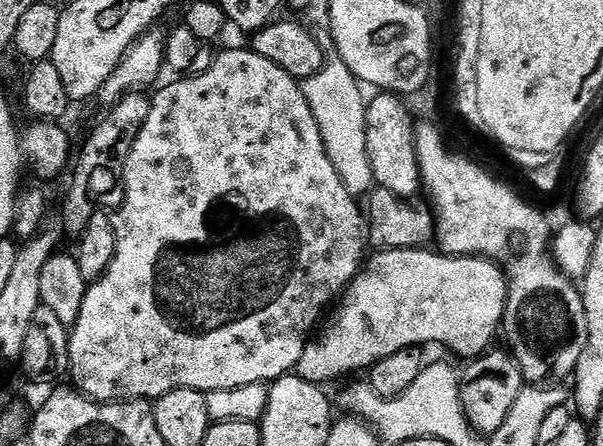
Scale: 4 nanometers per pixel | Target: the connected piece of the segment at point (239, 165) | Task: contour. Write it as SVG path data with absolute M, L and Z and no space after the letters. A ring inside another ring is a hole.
M244 48L244 50L223 50L219 55L214 55L210 68L203 74L183 76L178 80L171 81L175 82L169 83L164 90L156 89L154 91L156 94L153 94L151 98L149 116L145 120L145 124L139 129L137 140L129 152L127 163L123 166L121 209L118 211L120 214L116 213L113 218L115 223L115 255L113 260L109 264L107 273L102 274L99 281L88 285L87 295L81 304L81 312L77 316L74 326L70 327L71 343L69 344L69 356L71 357L71 368L69 378L75 381L72 382L74 389L78 390L80 394L86 394L88 398L93 399L95 402L154 400L181 388L206 392L208 390L220 390L221 388L241 388L245 384L257 384L258 382L270 384L279 378L284 378L286 374L292 373L298 367L309 339L316 333L315 325L318 324L319 317L323 314L323 309L331 301L334 303L346 291L365 262L365 257L363 258L363 242L365 246L364 211L361 209L361 206L355 203L358 202L356 195L350 194L345 188L341 176L337 176L337 168L333 168L333 164L325 152L325 144L321 140L321 128L309 108L307 96L303 93L302 85L296 79L288 76L277 64L273 64L273 60L265 60L265 56L255 53L250 48Z

